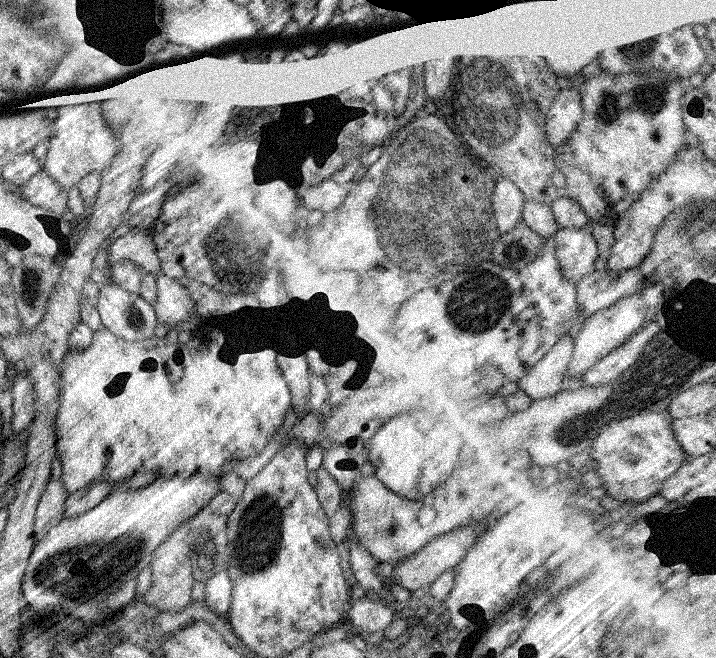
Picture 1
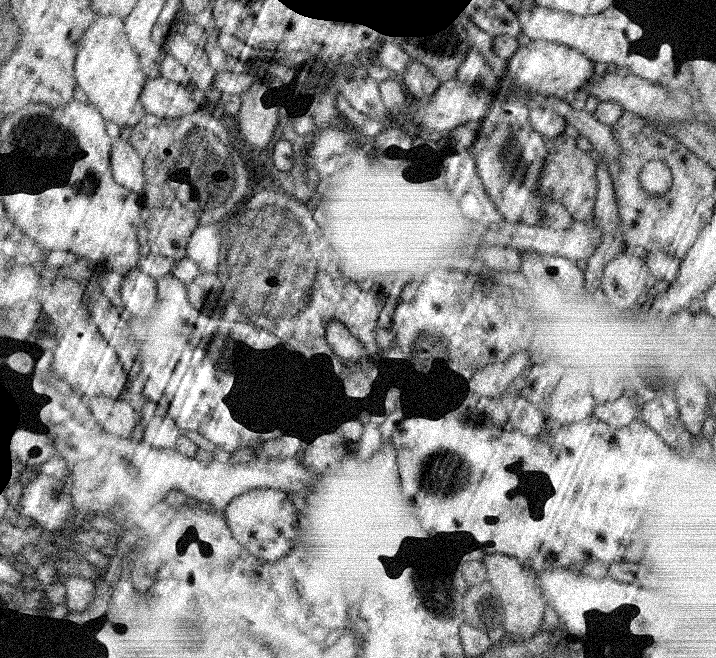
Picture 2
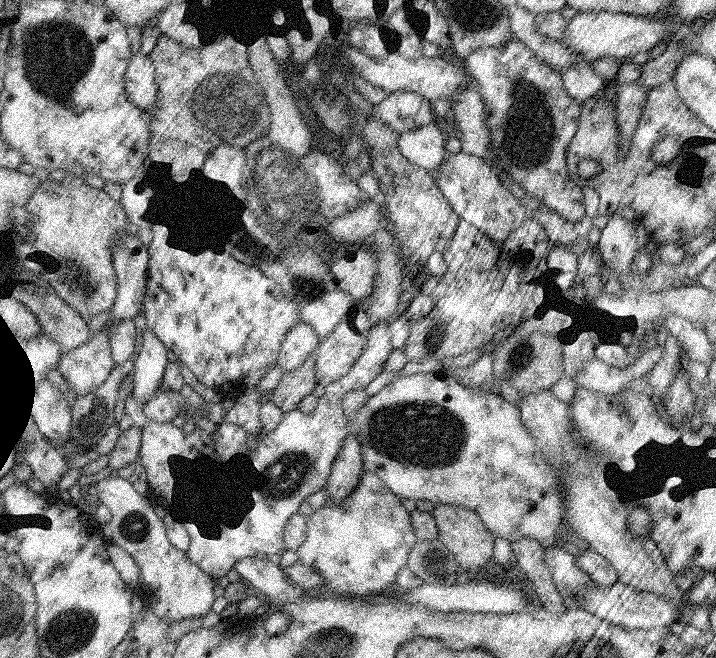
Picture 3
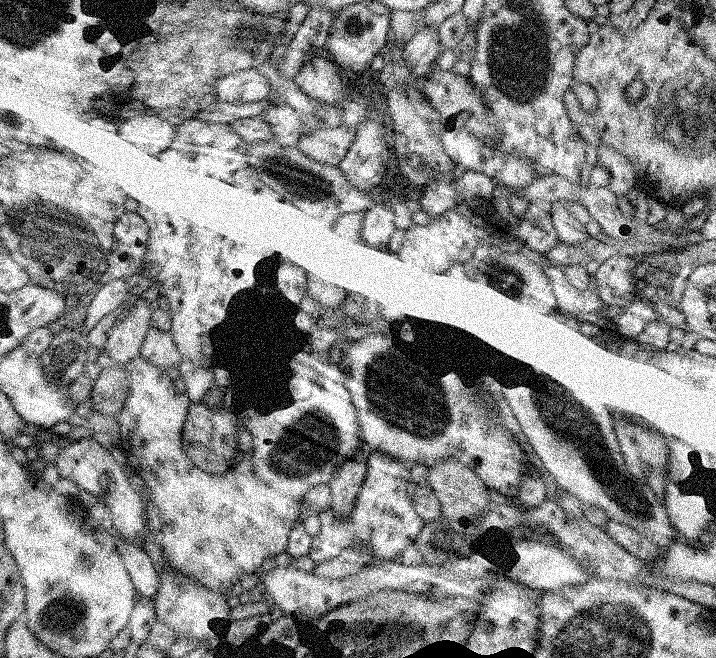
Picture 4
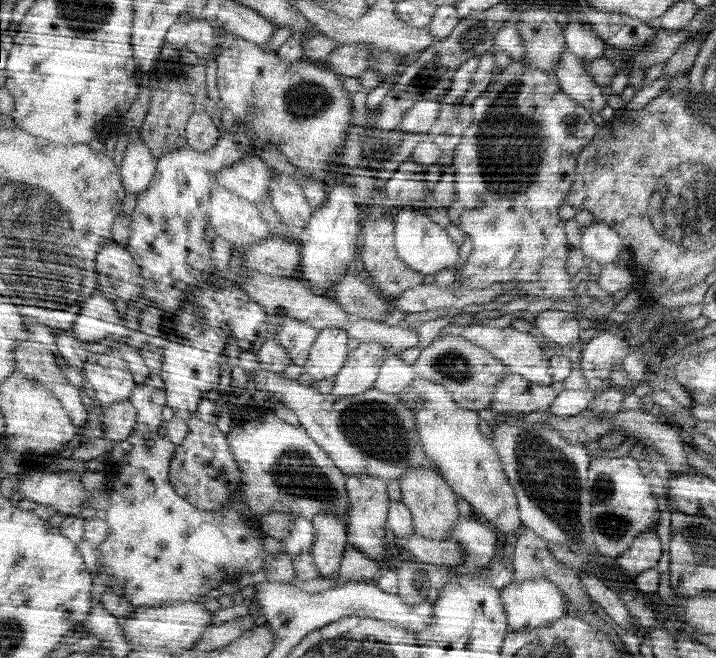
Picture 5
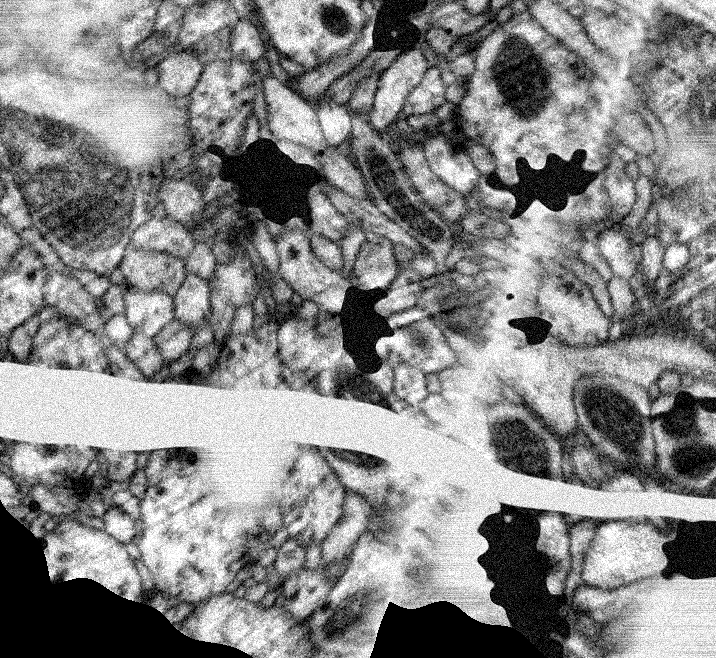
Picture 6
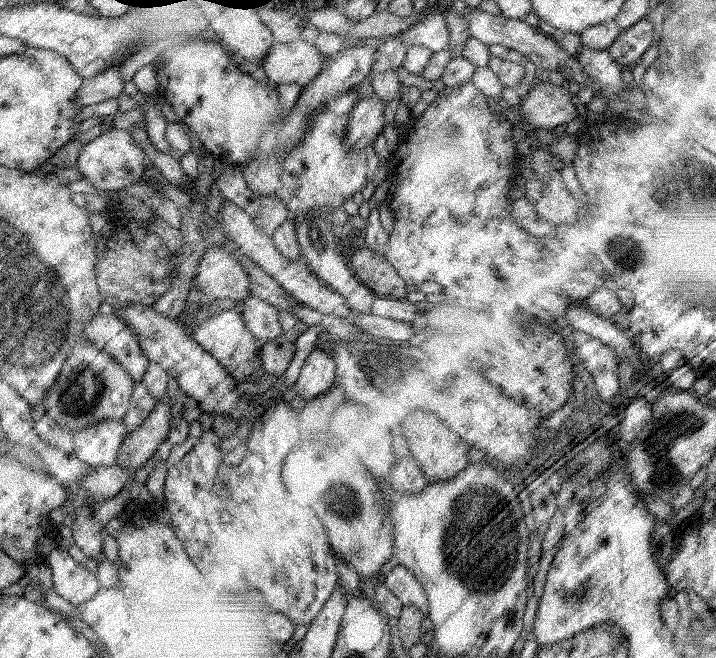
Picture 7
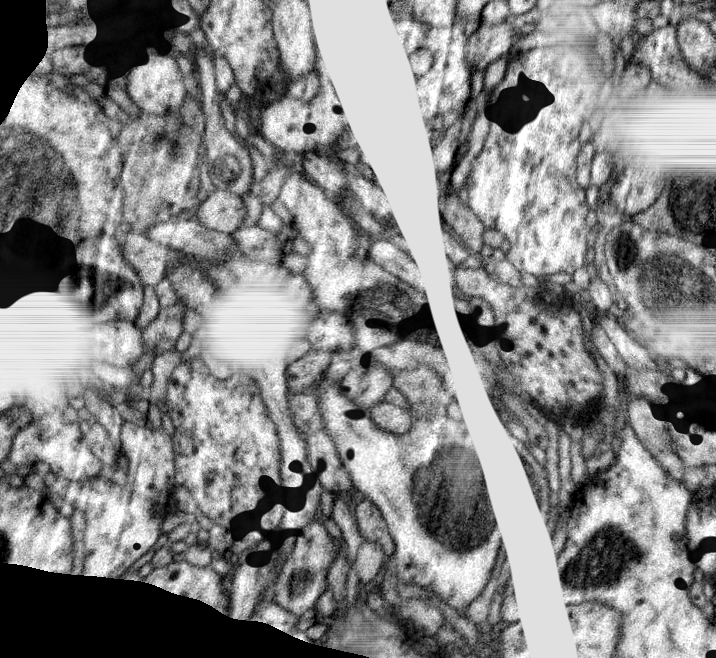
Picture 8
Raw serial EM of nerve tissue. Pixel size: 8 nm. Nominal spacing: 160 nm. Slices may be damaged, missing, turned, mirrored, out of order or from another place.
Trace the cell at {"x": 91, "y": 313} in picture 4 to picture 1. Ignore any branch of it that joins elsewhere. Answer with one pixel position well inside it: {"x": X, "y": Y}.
{"x": 605, "y": 369}

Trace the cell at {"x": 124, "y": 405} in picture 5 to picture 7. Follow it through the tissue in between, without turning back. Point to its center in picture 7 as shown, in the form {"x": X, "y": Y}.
{"x": 139, "y": 447}

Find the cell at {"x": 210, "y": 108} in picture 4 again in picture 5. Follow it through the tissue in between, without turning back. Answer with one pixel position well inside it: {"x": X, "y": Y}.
{"x": 249, "y": 181}

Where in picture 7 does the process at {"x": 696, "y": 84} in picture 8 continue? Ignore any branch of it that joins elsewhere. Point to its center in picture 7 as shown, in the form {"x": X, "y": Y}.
{"x": 546, "y": 107}

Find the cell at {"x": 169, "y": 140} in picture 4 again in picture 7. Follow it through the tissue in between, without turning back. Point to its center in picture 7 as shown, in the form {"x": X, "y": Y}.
{"x": 114, "y": 162}

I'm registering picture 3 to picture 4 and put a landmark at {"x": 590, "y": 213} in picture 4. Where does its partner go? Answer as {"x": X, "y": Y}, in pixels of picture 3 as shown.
{"x": 589, "y": 266}

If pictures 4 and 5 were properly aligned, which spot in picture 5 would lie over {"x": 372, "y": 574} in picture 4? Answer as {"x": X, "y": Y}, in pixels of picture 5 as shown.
{"x": 359, "y": 599}

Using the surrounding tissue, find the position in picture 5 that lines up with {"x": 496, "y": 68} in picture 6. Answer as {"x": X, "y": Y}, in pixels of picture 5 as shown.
{"x": 484, "y": 134}

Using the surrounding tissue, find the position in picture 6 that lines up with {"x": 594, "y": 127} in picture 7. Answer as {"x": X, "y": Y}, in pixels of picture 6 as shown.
{"x": 670, "y": 42}

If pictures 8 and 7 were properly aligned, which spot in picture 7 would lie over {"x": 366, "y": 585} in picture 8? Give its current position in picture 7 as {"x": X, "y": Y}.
{"x": 407, "y": 651}

